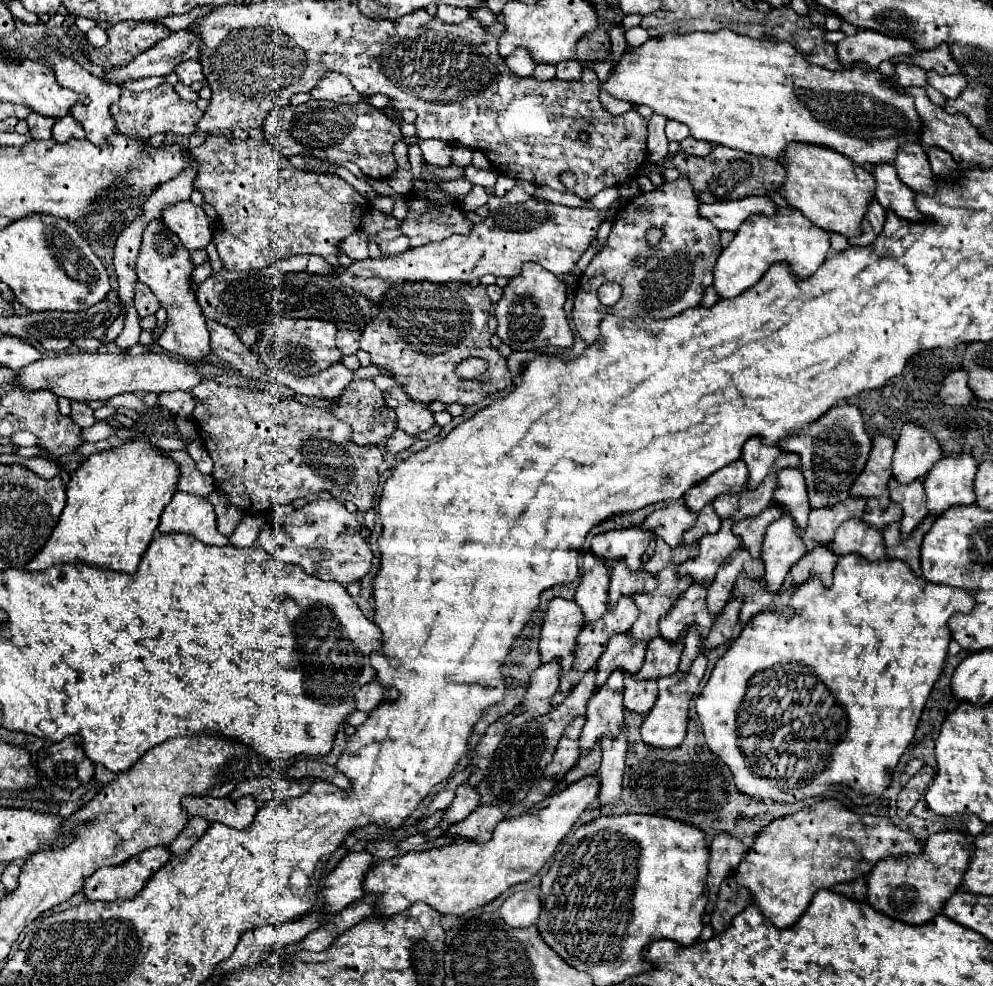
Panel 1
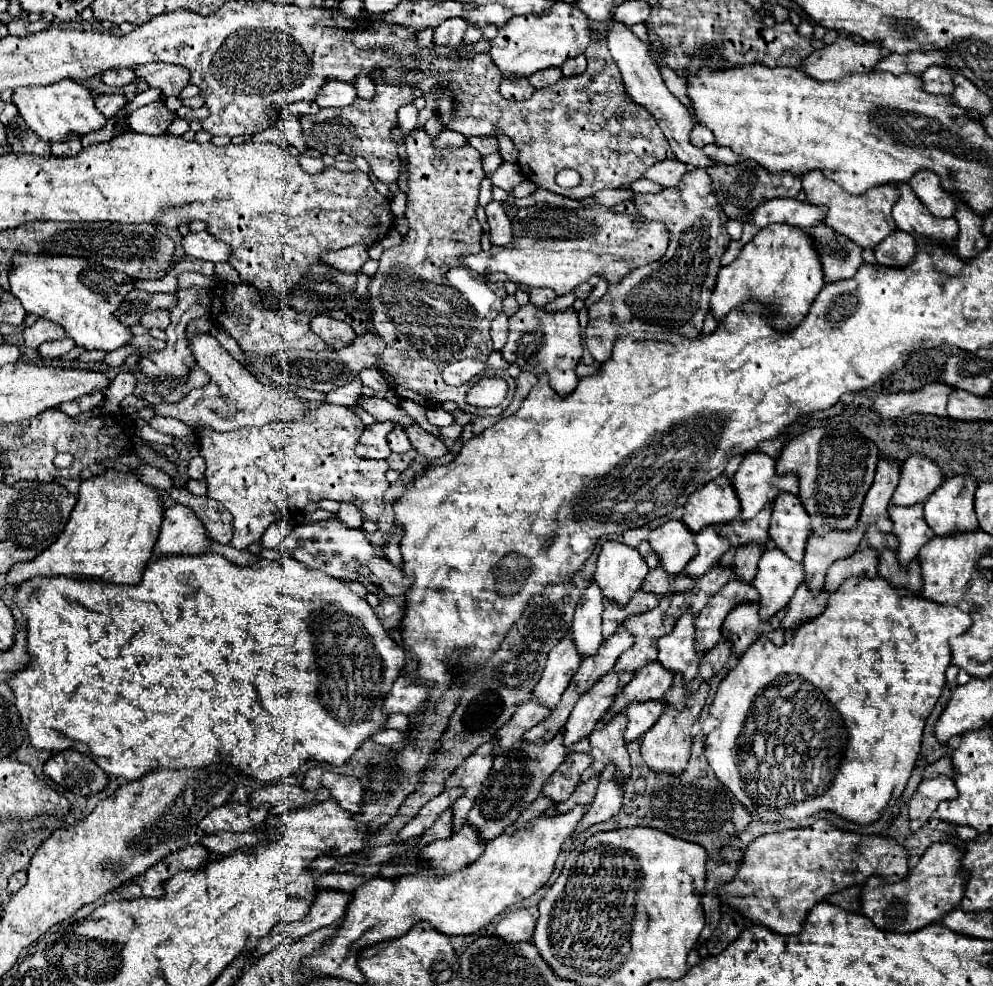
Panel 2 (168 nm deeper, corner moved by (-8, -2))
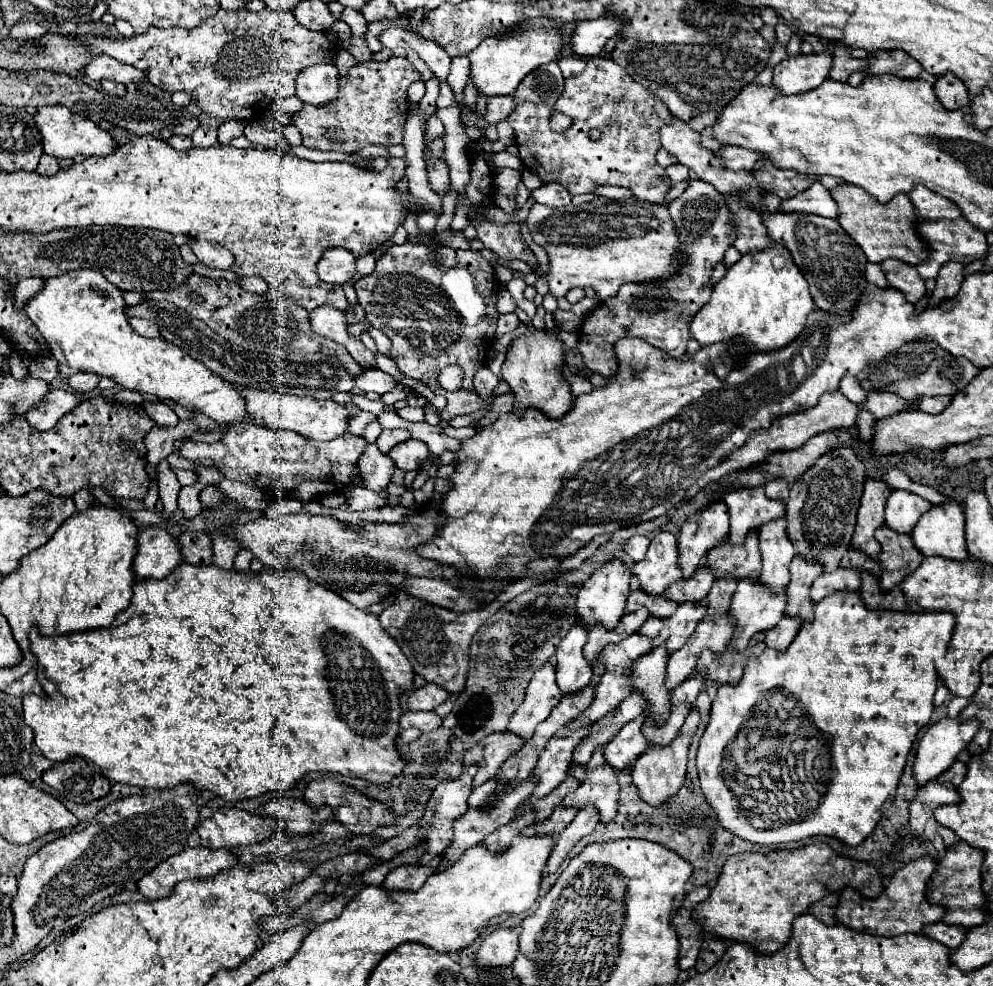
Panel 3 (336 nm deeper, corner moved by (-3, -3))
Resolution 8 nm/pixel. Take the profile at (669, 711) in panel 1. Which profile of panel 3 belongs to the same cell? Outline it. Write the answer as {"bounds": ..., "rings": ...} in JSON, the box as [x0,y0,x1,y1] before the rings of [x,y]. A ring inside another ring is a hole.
{"bounds":[631,748,689,806],"rings":[[[649,748],[631,768],[633,784],[649,806],[661,806],[673,798],[685,780],[689,748]]]}

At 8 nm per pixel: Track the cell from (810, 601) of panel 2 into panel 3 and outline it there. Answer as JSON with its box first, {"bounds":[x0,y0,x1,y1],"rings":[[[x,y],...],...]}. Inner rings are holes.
{"bounds":[763,618,801,652],"rings":[[[781,618],[781,622],[773,630],[765,632],[763,642],[769,648],[775,648],[779,652],[785,652],[789,648],[789,644],[793,642],[795,634],[799,632],[799,628],[801,626],[799,626],[799,622],[795,622],[795,618]]]}

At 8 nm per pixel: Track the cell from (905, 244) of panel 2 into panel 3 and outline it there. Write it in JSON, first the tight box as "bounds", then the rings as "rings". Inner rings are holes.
{"bounds":[881,258,925,304],"rings":[[[889,258],[889,260],[881,262],[881,270],[885,272],[887,282],[889,282],[891,288],[903,290],[905,300],[909,304],[917,304],[925,296],[923,278],[919,276],[919,272],[915,268],[907,266],[905,262],[899,262],[899,260]]]}

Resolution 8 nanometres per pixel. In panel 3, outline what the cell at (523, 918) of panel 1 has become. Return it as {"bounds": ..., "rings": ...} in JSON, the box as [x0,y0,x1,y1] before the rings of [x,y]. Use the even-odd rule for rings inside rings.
{"bounds":[475,928,519,968],"rings":[[[495,928],[489,932],[475,956],[475,966],[479,968],[501,968],[511,966],[517,956],[519,928]]]}

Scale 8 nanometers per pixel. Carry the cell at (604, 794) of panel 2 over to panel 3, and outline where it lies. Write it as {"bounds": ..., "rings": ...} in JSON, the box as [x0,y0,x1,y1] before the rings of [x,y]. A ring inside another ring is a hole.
{"bounds":[545,808,599,874],"rings":[[[583,808],[581,812],[577,812],[575,820],[571,822],[571,826],[567,826],[567,830],[563,830],[563,834],[557,838],[549,860],[545,864],[545,874],[555,874],[561,866],[561,862],[567,858],[567,854],[571,852],[571,848],[587,834],[593,834],[595,826],[599,824],[599,816],[595,814],[595,808]]]}

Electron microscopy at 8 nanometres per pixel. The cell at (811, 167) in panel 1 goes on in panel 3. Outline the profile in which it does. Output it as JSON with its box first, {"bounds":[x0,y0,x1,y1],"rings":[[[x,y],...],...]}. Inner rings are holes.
{"bounds":[831,184,929,266],"rings":[[[851,184],[835,188],[831,194],[841,210],[839,224],[861,246],[869,262],[881,264],[887,258],[897,258],[909,266],[917,266],[929,258],[929,246],[923,238],[919,238],[915,228],[915,222],[919,220],[919,216],[911,200],[907,198],[907,194],[899,194],[887,204],[875,202],[875,198],[867,190]]]}

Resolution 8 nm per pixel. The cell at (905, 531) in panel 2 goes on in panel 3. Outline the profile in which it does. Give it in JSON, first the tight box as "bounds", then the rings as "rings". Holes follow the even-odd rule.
{"bounds":[875,526,923,592],"rings":[[[881,526],[875,532],[875,540],[881,544],[879,586],[883,592],[889,592],[903,578],[907,578],[917,570],[923,556],[919,554],[919,550],[915,550],[911,536],[895,534],[887,526]]]}

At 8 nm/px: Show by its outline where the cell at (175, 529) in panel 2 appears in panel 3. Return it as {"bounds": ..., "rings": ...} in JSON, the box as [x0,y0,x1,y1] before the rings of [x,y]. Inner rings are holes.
{"bounds":[133,528,179,580],"rings":[[[147,528],[137,538],[133,574],[137,580],[163,580],[179,562],[179,544],[161,528]]]}

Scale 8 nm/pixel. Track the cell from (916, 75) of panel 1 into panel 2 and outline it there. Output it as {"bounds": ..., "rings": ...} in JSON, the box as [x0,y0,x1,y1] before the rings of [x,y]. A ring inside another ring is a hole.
{"bounds":[922,67,952,95],"rings":[[[928,67],[922,73],[922,89],[928,93],[940,93],[940,95],[950,95],[952,93],[952,71],[944,67]]]}

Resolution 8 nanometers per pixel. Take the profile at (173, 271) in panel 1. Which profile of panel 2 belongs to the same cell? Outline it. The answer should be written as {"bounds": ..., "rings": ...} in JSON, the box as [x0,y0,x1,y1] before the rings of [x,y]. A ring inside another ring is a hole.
{"bounds":[152,331,308,431],"rings":[[[202,331],[194,333],[188,339],[188,347],[196,363],[210,375],[210,383],[200,389],[194,389],[194,393],[184,395],[184,399],[178,403],[164,401],[160,405],[154,405],[152,409],[156,411],[156,415],[176,417],[186,425],[190,425],[192,429],[200,425],[210,425],[216,431],[234,431],[240,427],[264,425],[278,419],[284,419],[284,421],[300,419],[304,409],[308,409],[302,403],[302,399],[290,393],[288,389],[262,385],[254,375],[248,373],[246,367],[242,367],[236,359],[232,359],[232,355],[210,333],[202,333]]]}

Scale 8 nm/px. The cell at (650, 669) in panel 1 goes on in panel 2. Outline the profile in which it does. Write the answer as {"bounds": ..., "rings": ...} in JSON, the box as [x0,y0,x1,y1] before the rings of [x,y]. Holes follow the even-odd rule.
{"bounds":[610,661,674,713],"rings":[[[650,661],[644,665],[636,677],[614,697],[610,709],[616,713],[616,709],[626,709],[628,701],[650,701],[650,699],[662,699],[664,693],[670,689],[674,681],[674,673],[664,669],[660,661]]]}

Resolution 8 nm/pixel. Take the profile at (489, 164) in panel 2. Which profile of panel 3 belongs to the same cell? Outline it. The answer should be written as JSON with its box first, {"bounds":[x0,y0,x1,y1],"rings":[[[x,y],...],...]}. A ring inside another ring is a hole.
{"bounds":[493,144,523,170],"rings":[[[511,144],[505,150],[493,154],[493,166],[497,166],[497,170],[501,170],[501,168],[521,170],[523,168],[523,162],[519,158],[519,148],[515,144]]]}

